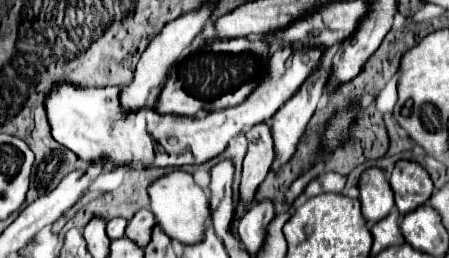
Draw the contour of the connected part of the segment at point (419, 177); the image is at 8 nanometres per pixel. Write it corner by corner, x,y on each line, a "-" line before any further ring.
397,161
391,173
391,187
395,193
395,205
401,215
425,205
433,193
433,181
429,173
415,161

